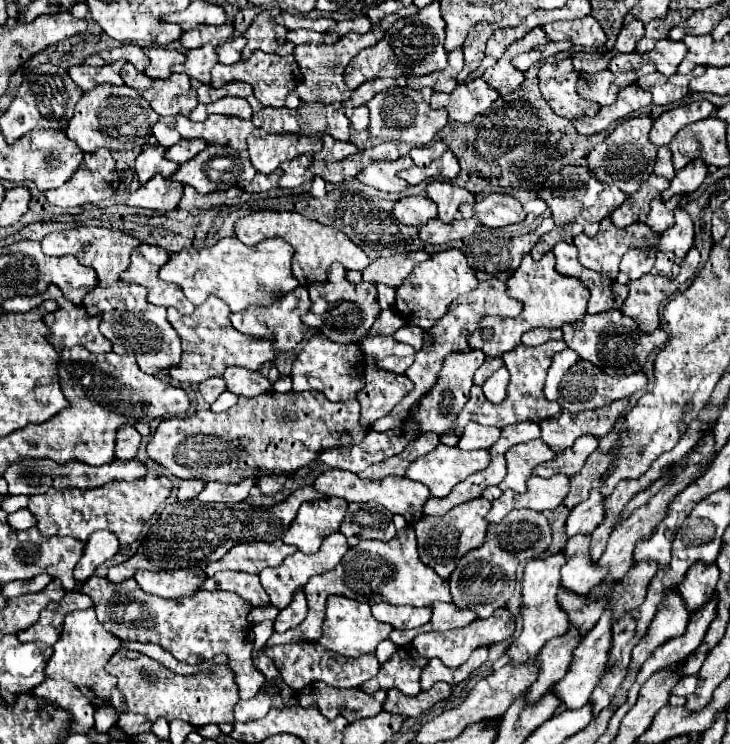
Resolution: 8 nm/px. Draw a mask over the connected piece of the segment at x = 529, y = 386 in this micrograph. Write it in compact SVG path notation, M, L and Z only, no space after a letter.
M517 346L513 352L505 352L503 354L503 360L507 362L507 368L511 372L511 382L509 382L507 398L501 404L493 404L493 402L489 402L484 396L480 386L473 385L470 391L469 402L465 404L465 408L459 414L455 432L441 436L441 442L443 444L457 444L459 442L459 436L461 436L461 432L463 432L463 428L465 428L465 424L469 420L475 420L475 422L485 424L485 426L503 428L507 424L515 424L515 422L523 422L523 420L535 420L535 422L539 422L541 418L553 418L561 410L561 406L557 402L549 402L545 398L545 394L543 394L547 368L551 364L551 352L545 350L545 346L543 348Z

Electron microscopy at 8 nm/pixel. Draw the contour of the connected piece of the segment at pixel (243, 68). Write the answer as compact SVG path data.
M257 50L247 60L239 60L233 66L223 66L223 64L213 66L213 70L211 70L211 86L213 88L221 88L231 80L249 82L255 90L255 98L263 106L281 108L281 106L285 106L287 94L293 92L301 84L301 70L297 68L297 62L295 62L293 54L291 56L277 56L277 54L265 54L265 52Z

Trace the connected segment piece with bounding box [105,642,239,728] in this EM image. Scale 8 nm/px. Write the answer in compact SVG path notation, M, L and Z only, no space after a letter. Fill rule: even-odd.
M121 642L119 652L109 658L105 670L119 680L119 688L127 700L127 710L143 714L151 722L157 716L163 716L167 722L179 718L197 728L205 724L235 722L233 708L239 702L239 688L235 684L235 672L229 666L213 666L195 676L179 676L153 658L127 650L127 644Z

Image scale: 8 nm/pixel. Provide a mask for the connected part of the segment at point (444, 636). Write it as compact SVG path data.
M497 608L489 618L485 620L475 620L473 624L465 626L465 628L455 628L449 632L427 632L427 634L419 634L413 638L413 648L417 648L417 652L425 658L439 658L443 660L445 666L457 668L461 666L469 654L479 648L479 646L491 646L495 642L503 642L507 640L515 630L515 618L511 616L511 612L507 608Z

